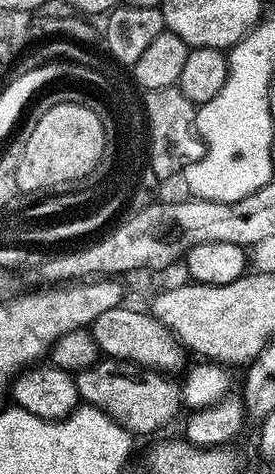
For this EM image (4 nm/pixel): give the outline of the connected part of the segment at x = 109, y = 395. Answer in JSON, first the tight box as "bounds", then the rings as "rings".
{"bounds":[75,359,183,434],"rings":[[[112,359],[98,360],[97,364],[80,370],[75,377],[77,383],[77,396],[86,405],[103,411],[110,419],[129,430],[130,434],[153,433],[156,429],[164,427],[168,421],[177,417],[177,412],[183,409],[182,386],[172,376],[166,375],[156,369],[147,369],[143,365],[130,365],[128,361],[115,361]]]}

